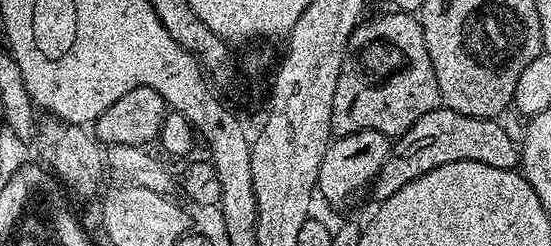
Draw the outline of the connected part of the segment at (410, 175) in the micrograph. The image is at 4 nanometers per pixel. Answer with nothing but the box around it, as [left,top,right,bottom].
[370,106,520,201]

